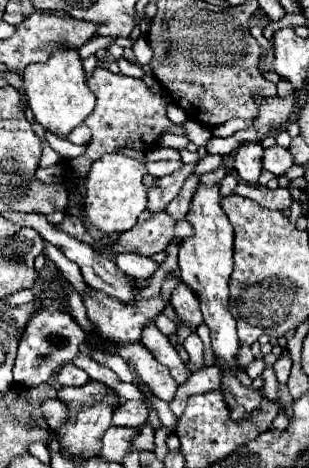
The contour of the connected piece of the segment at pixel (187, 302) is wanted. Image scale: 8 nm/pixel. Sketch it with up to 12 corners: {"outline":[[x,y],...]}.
{"outline":[[177,284],[171,304],[181,322],[197,328],[203,322],[199,296],[187,284]]}

